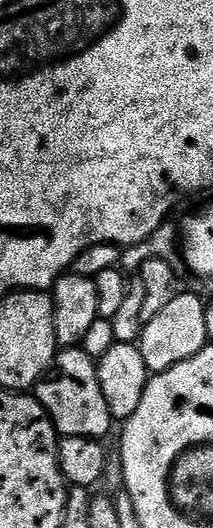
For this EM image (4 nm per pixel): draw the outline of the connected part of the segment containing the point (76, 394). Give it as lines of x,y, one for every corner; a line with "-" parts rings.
58,349
52,366
35,387
35,397
37,403
49,413
49,419
52,420
58,435
101,440
115,426
115,420
107,408
107,400
103,400
103,388
99,388
97,362
86,350

